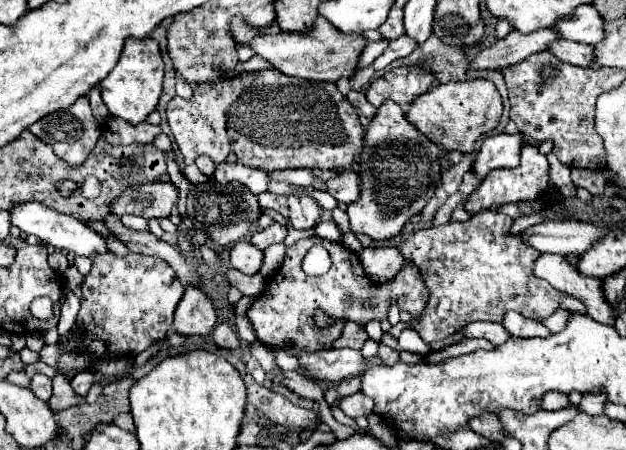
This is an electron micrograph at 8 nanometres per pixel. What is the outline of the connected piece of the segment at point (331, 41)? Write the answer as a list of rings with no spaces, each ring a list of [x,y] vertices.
[[[235,17],[231,21],[231,33],[237,43],[249,43],[257,55],[267,59],[281,73],[313,81],[337,81],[339,77],[353,77],[359,57],[367,45],[363,35],[341,33],[337,27],[325,21],[325,17],[317,17],[315,27],[309,33],[281,31],[277,35],[259,35],[259,31],[245,25],[241,17]]]

